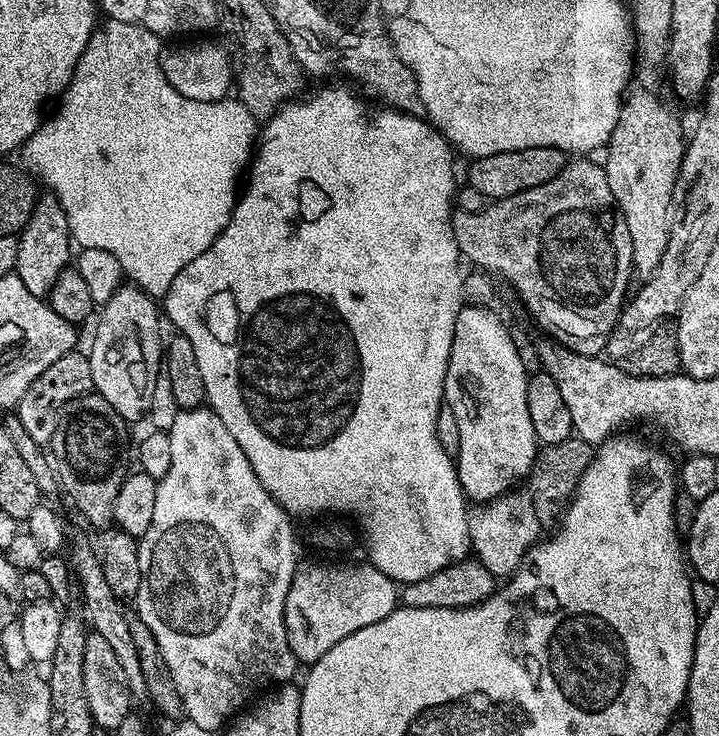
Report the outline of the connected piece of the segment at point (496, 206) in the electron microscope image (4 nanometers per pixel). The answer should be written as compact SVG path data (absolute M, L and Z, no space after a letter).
M576 158L573 160L576 161L573 164L572 161L565 163L563 170L558 174L554 174L554 178L550 178L550 182L542 182L542 186L534 186L513 196L485 203L484 208L477 212L453 211L452 229L454 230L454 242L458 242L460 247L461 257L467 263L468 260L472 263L469 265L475 266L493 277L499 278L501 276L520 295L520 300L528 307L529 314L548 331L545 333L549 337L560 342L567 342L576 350L596 350L599 344L601 347L601 338L606 338L612 333L612 328L616 325L616 320L620 316L620 310L629 295L628 279L634 276L632 243L630 242L630 232L626 230L626 222L620 217L620 209L616 207L616 199L610 190L610 182L606 178L603 167L597 161L595 164L592 158Z

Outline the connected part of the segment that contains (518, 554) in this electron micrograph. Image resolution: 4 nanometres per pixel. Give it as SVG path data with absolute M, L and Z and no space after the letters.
M524 490L505 492L493 500L477 503L469 511L467 528L470 530L471 551L475 559L497 578L511 577L524 556L542 536L538 514L534 514L534 502L531 495Z

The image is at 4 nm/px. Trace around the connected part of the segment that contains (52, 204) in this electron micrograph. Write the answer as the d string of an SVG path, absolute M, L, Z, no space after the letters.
M45 194L37 199L30 214L30 222L26 222L26 226L19 232L16 245L18 246L18 258L14 269L16 276L22 278L22 286L26 286L30 294L41 298L47 297L52 291L54 282L58 282L58 278L69 267L74 256L74 241L70 234L70 226L55 196Z

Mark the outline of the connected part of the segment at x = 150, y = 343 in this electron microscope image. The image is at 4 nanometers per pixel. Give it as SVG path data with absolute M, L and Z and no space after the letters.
M121 286L99 312L96 337L92 340L92 349L86 352L95 395L106 398L125 422L143 421L150 398L154 398L154 382L162 371L162 316L157 301L141 288Z

